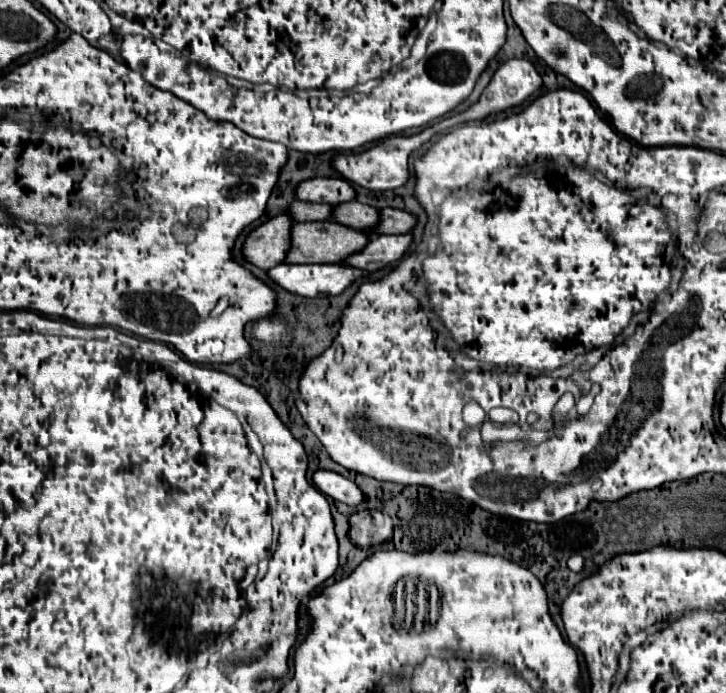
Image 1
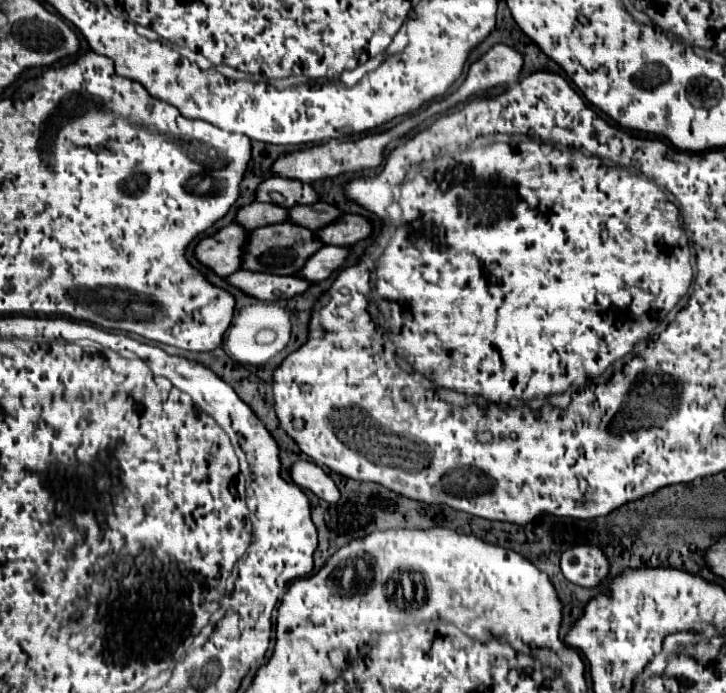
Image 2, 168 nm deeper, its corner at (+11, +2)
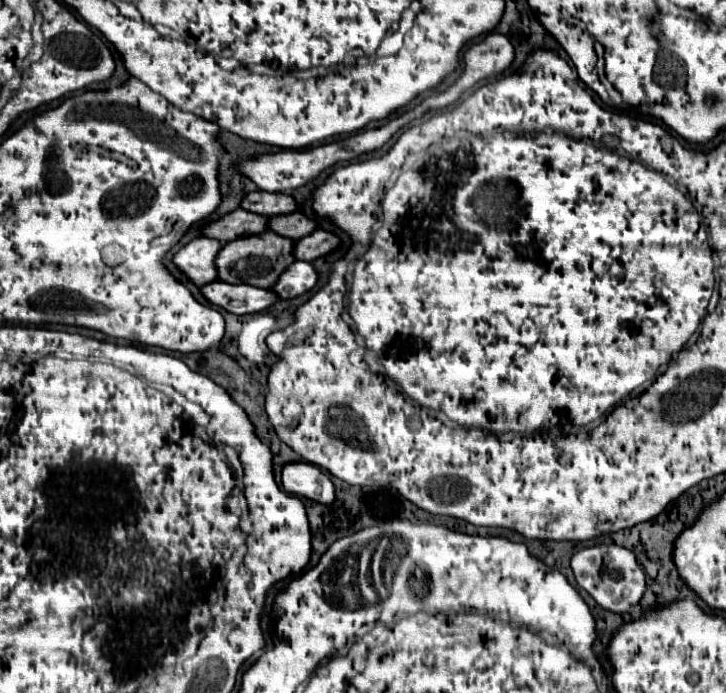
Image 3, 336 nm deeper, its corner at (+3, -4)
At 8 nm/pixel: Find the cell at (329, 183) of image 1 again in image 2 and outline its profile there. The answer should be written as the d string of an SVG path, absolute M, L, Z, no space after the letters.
M268 177L262 181L256 189L256 201L272 201L270 193L282 195L282 207L290 209L294 205L308 205L316 203L318 195L308 183L300 183L294 179L280 179L280 177Z

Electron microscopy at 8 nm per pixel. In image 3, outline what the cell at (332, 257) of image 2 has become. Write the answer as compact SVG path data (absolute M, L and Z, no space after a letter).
M296 261L284 271L280 281L274 285L274 291L282 299L294 299L294 297L314 289L314 285L318 283L318 277L320 277L320 273L314 269L312 263Z

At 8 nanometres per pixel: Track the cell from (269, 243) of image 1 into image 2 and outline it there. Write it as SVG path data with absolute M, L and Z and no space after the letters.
M236 223L222 227L210 237L204 237L194 247L194 257L204 267L212 269L218 277L228 277L240 269L240 247L248 237L248 231Z

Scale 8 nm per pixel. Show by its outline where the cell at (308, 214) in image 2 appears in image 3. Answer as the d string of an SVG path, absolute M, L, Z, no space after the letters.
M294 211L288 215L270 217L268 229L272 229L274 233L280 233L284 237L300 239L300 237L306 237L308 233L314 233L318 229L318 223L314 219L310 219L308 215L304 215L302 211Z

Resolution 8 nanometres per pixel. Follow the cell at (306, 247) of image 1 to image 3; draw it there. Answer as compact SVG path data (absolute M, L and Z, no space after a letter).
M264 231L258 235L240 237L236 241L230 241L224 245L224 249L220 251L220 255L216 259L218 279L226 281L226 283L234 283L234 285L248 283L248 285L258 285L258 287L270 289L272 285L276 285L276 281L280 279L284 269L288 269L288 265L292 265L296 261L292 249L294 249L294 241L290 237L280 237L278 233L272 233L272 231Z

